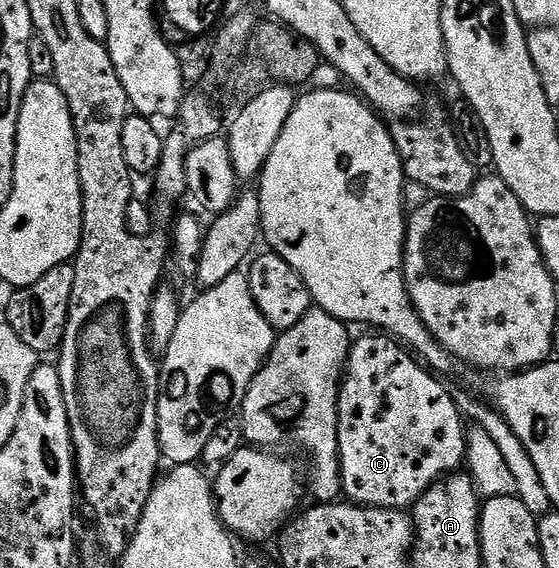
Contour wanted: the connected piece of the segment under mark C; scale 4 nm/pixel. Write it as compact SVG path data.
M386 335L377 336L362 337L359 341L357 338L351 344L342 389L338 392L338 462L342 492L345 500L355 505L406 511L430 485L463 468L467 426L450 389L442 386L438 382L441 380L419 364L397 340Z

